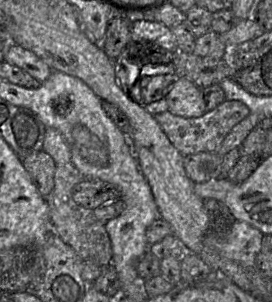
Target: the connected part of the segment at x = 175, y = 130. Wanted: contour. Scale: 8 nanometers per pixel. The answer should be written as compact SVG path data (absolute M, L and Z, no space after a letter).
M225 100L201 117L186 118L170 111L155 116L156 121L173 146L183 155L216 152L231 129L250 114L248 107L237 100Z

